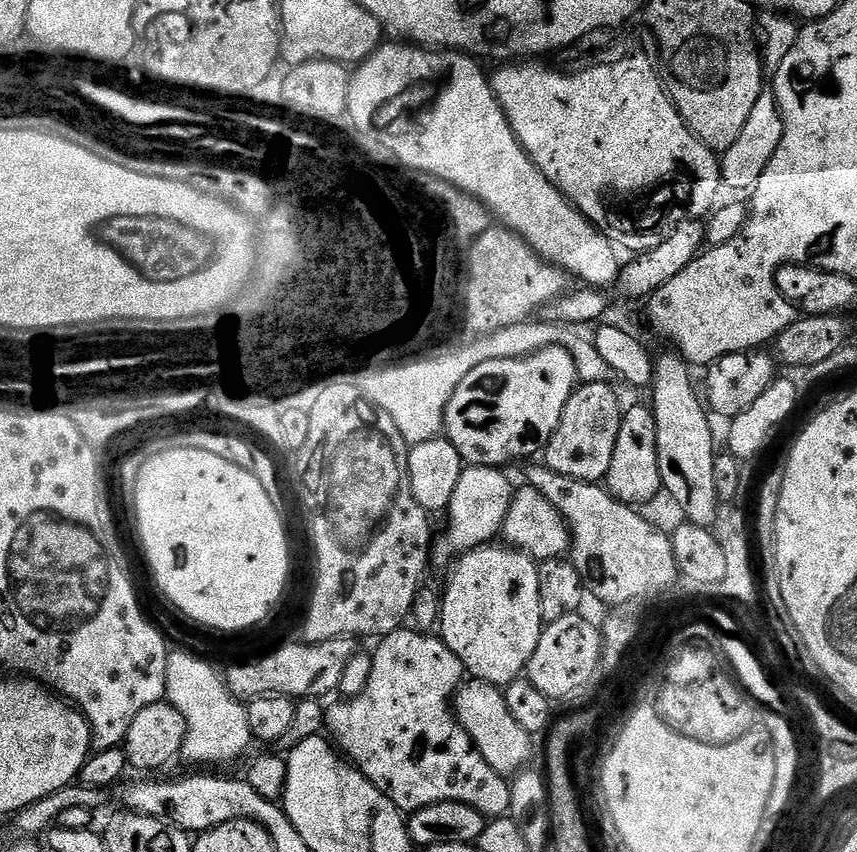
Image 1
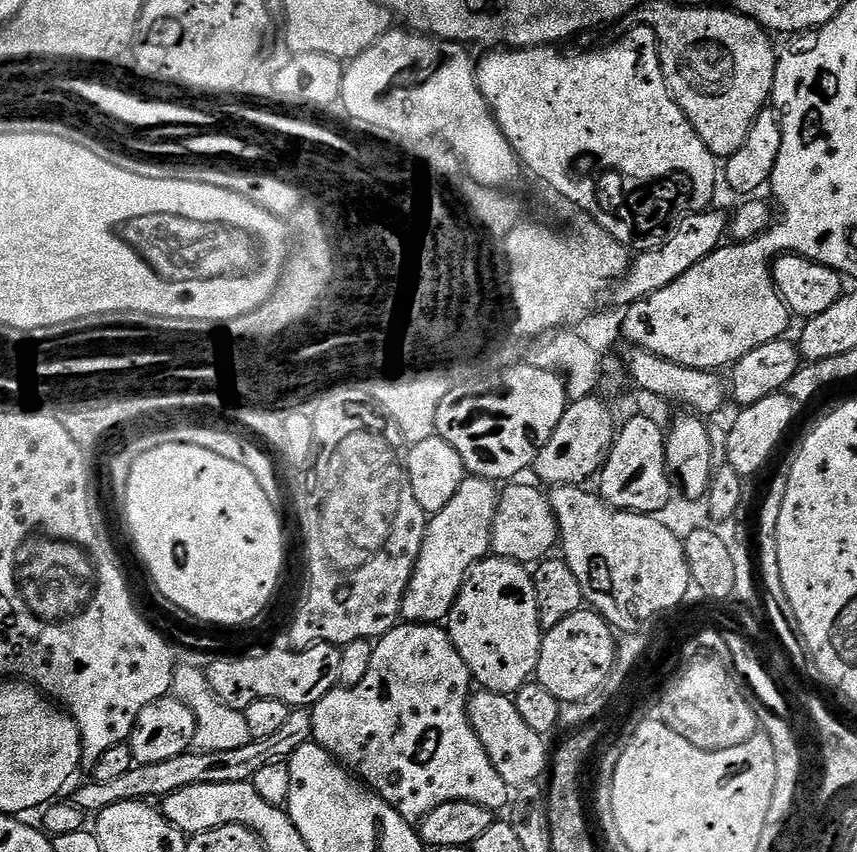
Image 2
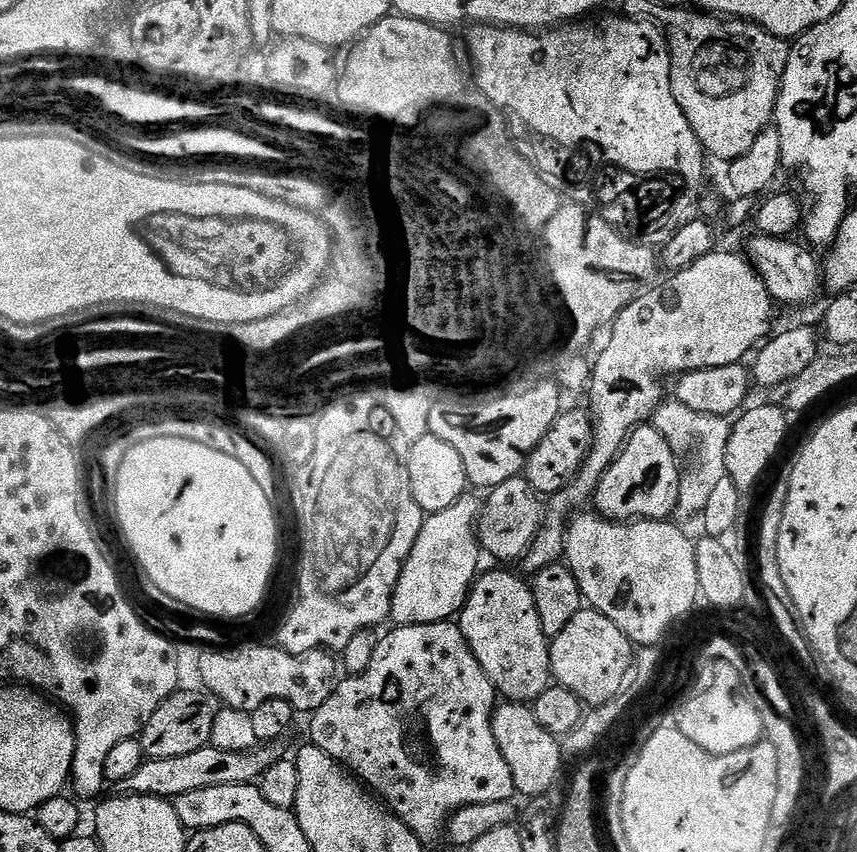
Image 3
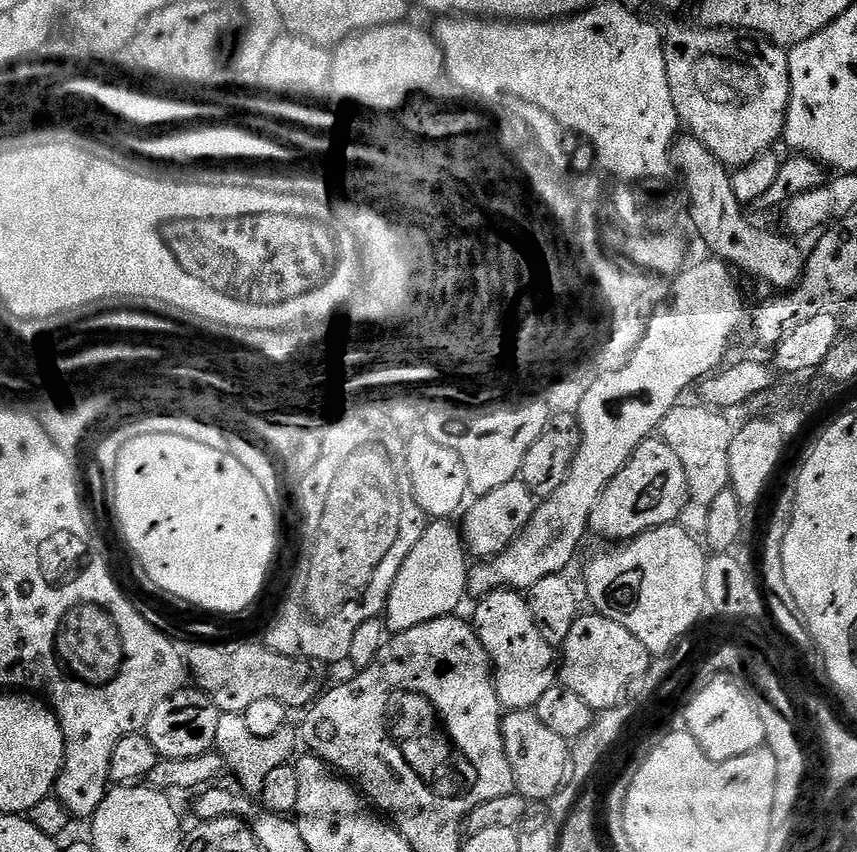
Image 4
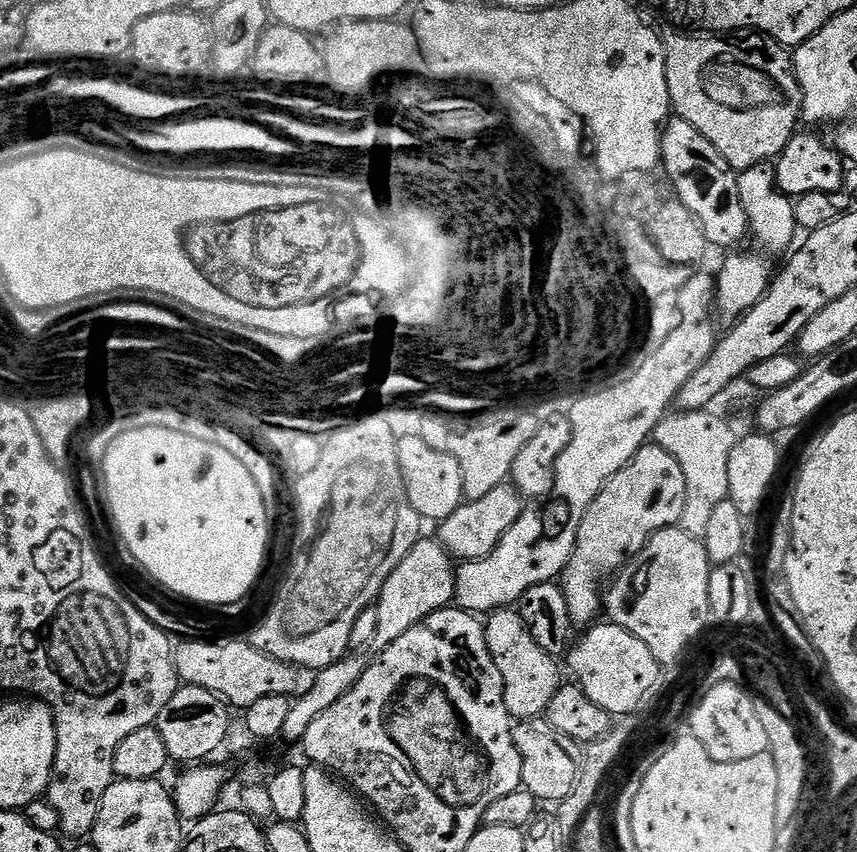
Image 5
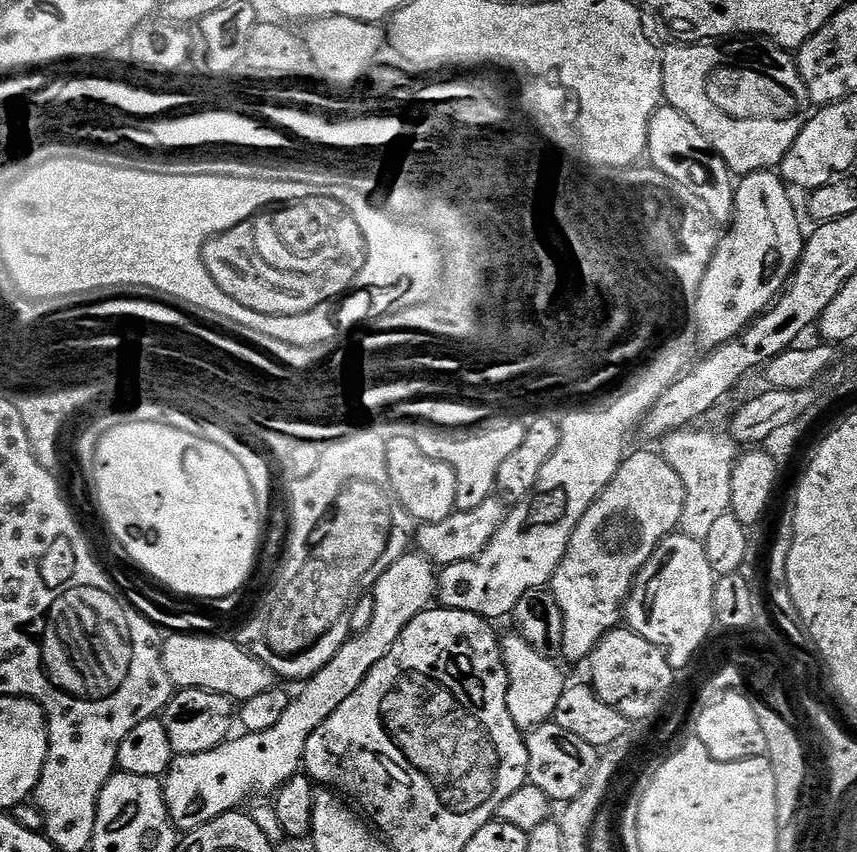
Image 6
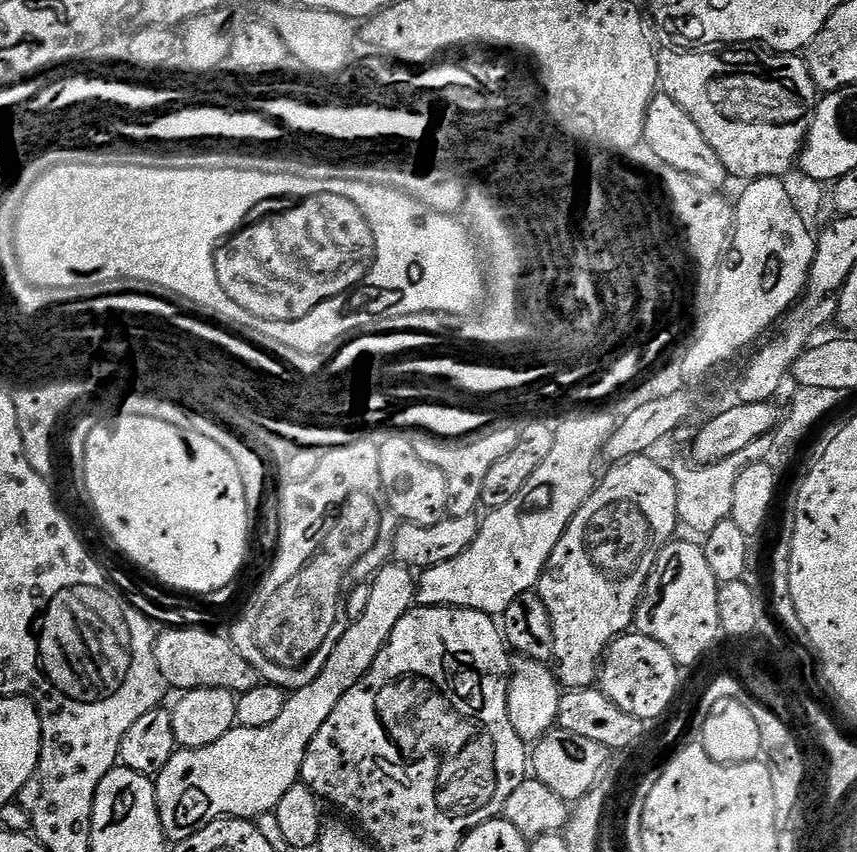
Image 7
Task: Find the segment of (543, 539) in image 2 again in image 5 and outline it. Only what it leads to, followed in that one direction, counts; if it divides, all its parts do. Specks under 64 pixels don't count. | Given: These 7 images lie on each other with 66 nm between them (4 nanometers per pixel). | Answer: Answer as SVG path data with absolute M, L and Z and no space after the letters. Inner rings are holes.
M511 483L499 484L497 488L490 490L490 494L486 494L486 498L465 500L460 504L458 510L454 510L454 514L450 514L450 518L446 518L439 525L438 539L449 556L457 561L486 558L492 553L494 546L502 542L502 534L506 534L506 530L510 530L510 526L518 522L525 503L525 497L521 496Z

